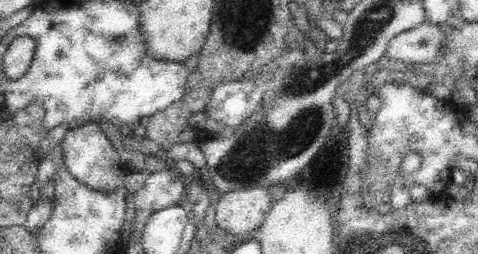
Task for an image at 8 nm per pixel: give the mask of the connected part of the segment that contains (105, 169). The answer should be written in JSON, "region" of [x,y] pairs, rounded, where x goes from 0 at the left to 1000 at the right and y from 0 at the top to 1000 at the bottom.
{"region":[[[167,488],[161,508],[144,508],[136,547],[130,555],[130,638],[149,693],[174,720],[174,728],[203,752],[241,752],[247,736],[257,732],[262,689],[268,685],[268,657],[253,634],[249,602],[232,567],[207,488]]]}

